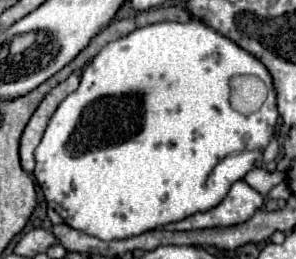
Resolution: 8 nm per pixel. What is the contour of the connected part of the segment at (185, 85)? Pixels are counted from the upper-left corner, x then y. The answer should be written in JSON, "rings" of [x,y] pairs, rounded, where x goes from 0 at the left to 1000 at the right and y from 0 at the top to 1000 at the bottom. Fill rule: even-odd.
{"rings":[[[642,73],[635,89],[568,89],[568,81],[520,89],[520,97],[453,112],[439,135],[378,158],[277,266],[270,336],[196,405],[189,436],[176,444],[176,459],[155,490],[155,514],[135,544],[135,560],[122,568],[115,683],[122,683],[128,714],[142,722],[142,745],[149,745],[162,799],[182,807],[216,846],[216,861],[236,869],[243,884],[264,884],[264,892],[311,907],[311,915],[331,915],[345,931],[432,923],[446,907],[514,892],[527,876],[608,853],[608,846],[642,838],[669,815],[696,815],[696,807],[716,807],[723,792],[736,792],[750,776],[750,761],[764,761],[777,714],[791,699],[818,691],[858,645],[865,614],[885,598],[885,575],[905,560],[905,544],[926,514],[932,459],[939,459],[939,429],[932,429],[932,359],[919,336],[919,297],[912,297],[905,266],[865,220],[851,220],[818,181],[804,181],[791,158],[730,127],[716,104],[689,97],[669,73]],[[791,290],[858,290],[899,320],[905,382],[892,390],[892,405],[872,436],[851,436],[845,452],[831,452],[831,444],[784,421],[784,405],[777,405],[777,305]],[[831,560],[872,560],[872,575],[845,583],[845,575],[831,575]],[[770,598],[797,598],[797,645],[791,637],[736,637]]]}

